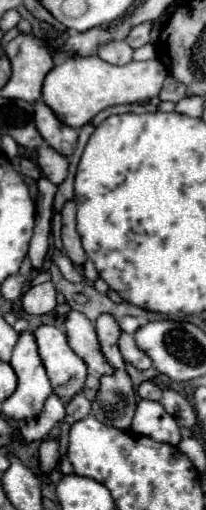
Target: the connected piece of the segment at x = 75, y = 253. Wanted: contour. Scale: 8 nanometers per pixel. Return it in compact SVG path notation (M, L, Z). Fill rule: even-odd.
M66 202L62 208L62 244L66 254L76 266L82 266L86 262L86 252L80 244L80 236L76 230L76 204Z

